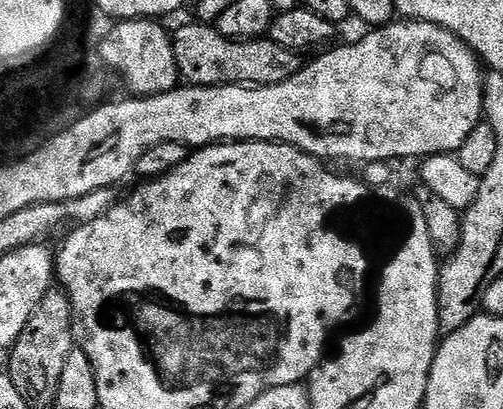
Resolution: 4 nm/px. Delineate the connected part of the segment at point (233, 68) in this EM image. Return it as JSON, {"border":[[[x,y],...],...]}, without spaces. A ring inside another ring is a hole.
{"border":[[[182,24],[173,29],[174,53],[179,77],[186,84],[212,86],[213,84],[245,84],[247,86],[272,86],[297,74],[299,53],[284,50],[268,38],[233,40],[218,32],[214,24]]]}

